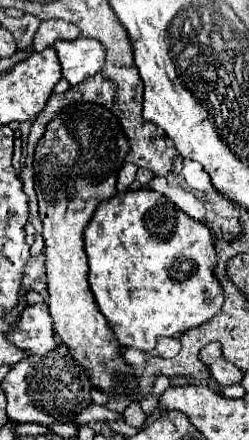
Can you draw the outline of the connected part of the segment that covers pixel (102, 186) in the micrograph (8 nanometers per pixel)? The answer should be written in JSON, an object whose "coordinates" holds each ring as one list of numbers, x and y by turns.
{"coordinates":[[74,103,66,111,58,113,56,119,46,127,44,137,40,139,34,155,34,181,40,205,40,219,44,223,44,253,46,253,46,275,48,275,48,307,54,327,54,337,64,343,78,365,82,365,90,377,94,389,104,391,108,397,134,395,140,389,136,371,122,359,122,345,118,345,108,321,98,311,98,305,92,297,88,285,88,257,84,251,84,229,90,223,96,207,102,201,108,201,116,193,116,175,126,163,126,135,122,133,120,121,102,105,96,103]]}

